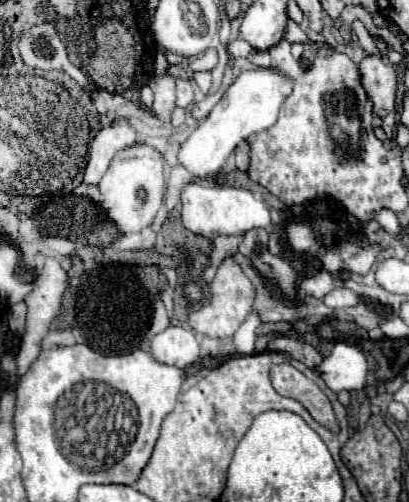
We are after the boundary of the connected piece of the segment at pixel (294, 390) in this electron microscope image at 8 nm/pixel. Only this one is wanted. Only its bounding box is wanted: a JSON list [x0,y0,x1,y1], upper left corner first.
[269,363,327,425]

